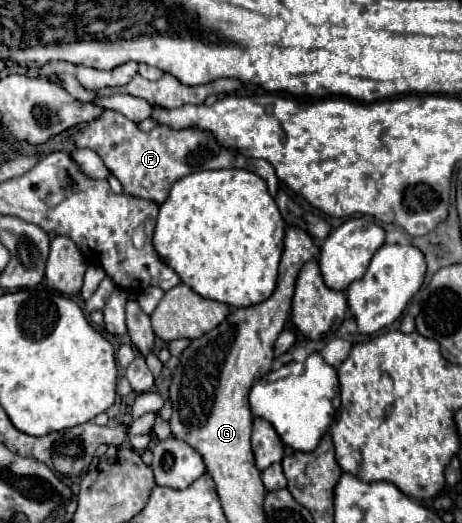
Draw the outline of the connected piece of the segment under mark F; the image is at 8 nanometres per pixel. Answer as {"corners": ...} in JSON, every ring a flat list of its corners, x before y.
{"corners":[[104,109,102,115,90,123,86,123,80,131,70,135,70,141,76,147,88,147,100,155,104,165,110,169,110,173,122,183,128,195,154,201,162,205,166,197,170,195,172,185,198,171,206,169,232,169,242,167,256,175,260,175,268,183,268,191,274,197,278,193,278,177,274,167,264,159,248,159,244,155,238,155,236,149,222,147,210,131,198,129,198,127,186,127,186,129,172,129,168,125,156,125,152,131,140,131,134,121,124,117,118,111]]}

